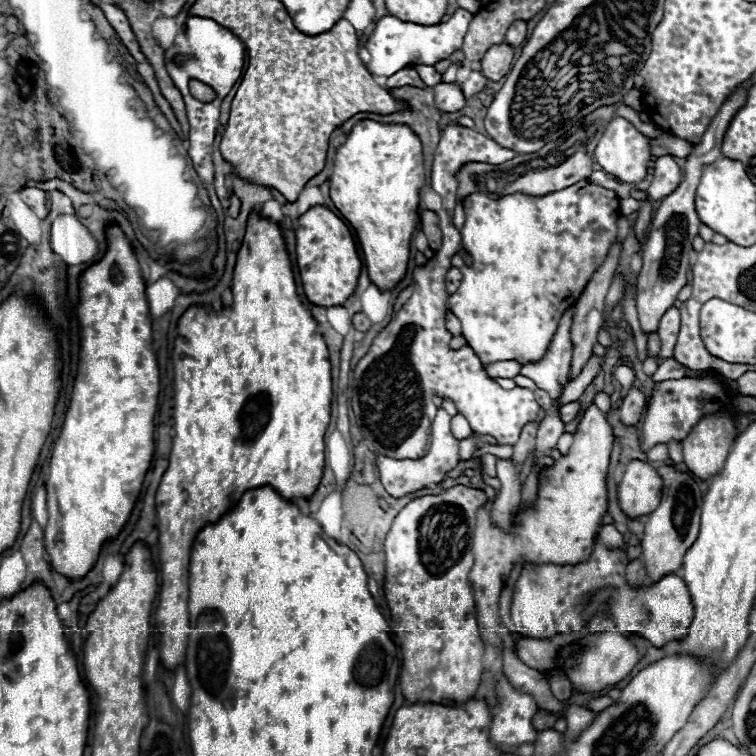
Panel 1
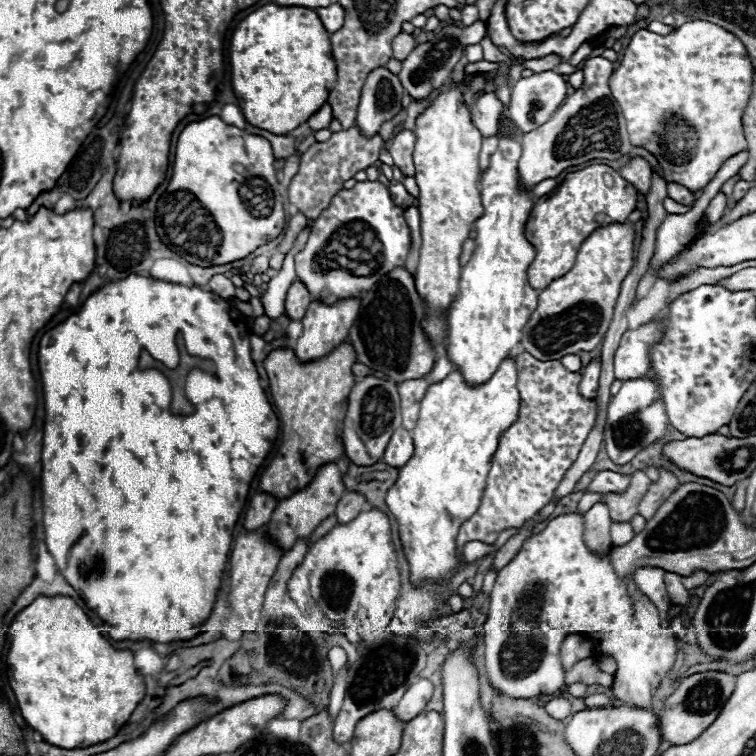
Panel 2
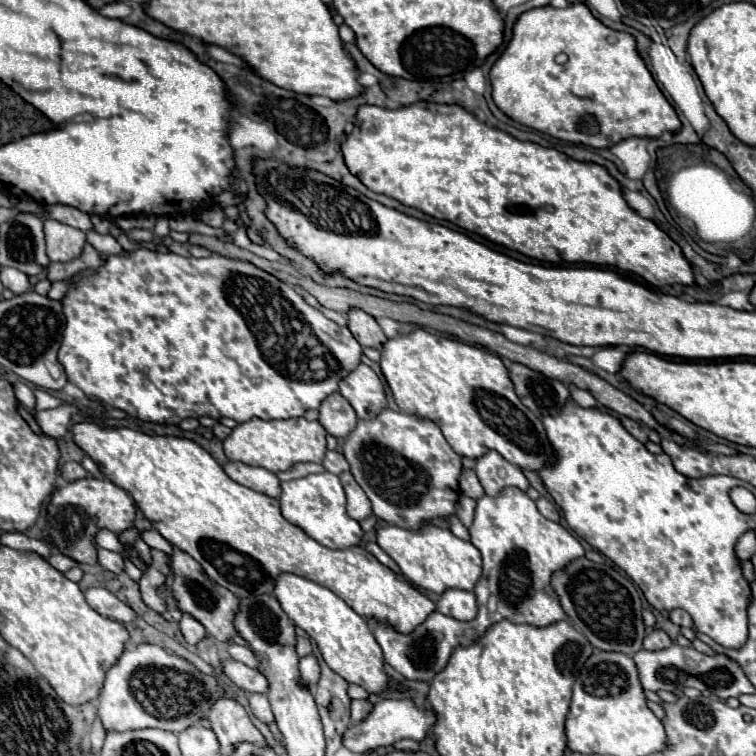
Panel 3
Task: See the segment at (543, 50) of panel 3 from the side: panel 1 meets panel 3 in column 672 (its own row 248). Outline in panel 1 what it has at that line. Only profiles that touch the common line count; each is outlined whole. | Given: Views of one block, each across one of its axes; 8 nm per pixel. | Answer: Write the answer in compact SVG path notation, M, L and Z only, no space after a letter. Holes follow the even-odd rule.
M118 226L108 230L108 250L102 256L102 260L98 264L92 264L82 276L80 276L80 306L78 306L78 320L80 320L80 336L82 336L82 348L80 348L80 364L78 364L78 376L74 382L74 390L72 390L72 402L68 406L66 412L66 420L62 426L62 434L54 444L54 452L52 452L52 460L50 460L50 478L46 484L46 492L48 492L48 524L44 528L44 546L46 546L46 554L48 554L48 562L50 566L66 576L66 578L84 578L92 566L98 562L98 556L102 552L102 546L110 540L114 540L120 530L124 528L124 524L128 522L134 504L138 500L138 494L142 490L142 482L144 476L152 464L152 456L154 456L154 414L156 414L156 406L158 406L158 394L160 394L160 370L158 370L158 362L154 356L154 348L152 348L152 320L148 314L148 304L146 304L146 282L140 274L140 266L136 260L136 254L130 246L130 242L126 240L126 236L122 234L122 230Z

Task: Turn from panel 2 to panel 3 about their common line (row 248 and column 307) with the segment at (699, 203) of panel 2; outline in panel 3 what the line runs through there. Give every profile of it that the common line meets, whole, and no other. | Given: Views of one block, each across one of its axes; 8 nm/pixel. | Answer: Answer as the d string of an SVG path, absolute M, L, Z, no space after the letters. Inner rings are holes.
M308 654L308 656L300 658L300 674L302 674L302 682L308 684L308 686L318 682L320 666L318 666L318 660L314 658L314 654Z

